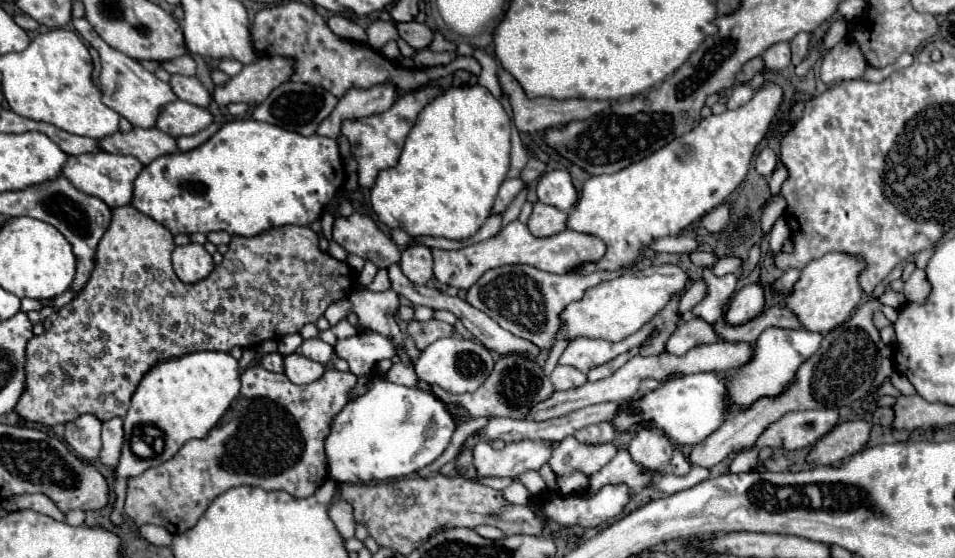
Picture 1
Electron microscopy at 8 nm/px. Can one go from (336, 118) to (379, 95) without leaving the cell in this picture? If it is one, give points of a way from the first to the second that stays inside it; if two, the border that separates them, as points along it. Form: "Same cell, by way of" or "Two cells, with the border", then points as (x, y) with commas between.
Same cell, by way of (356, 104)

